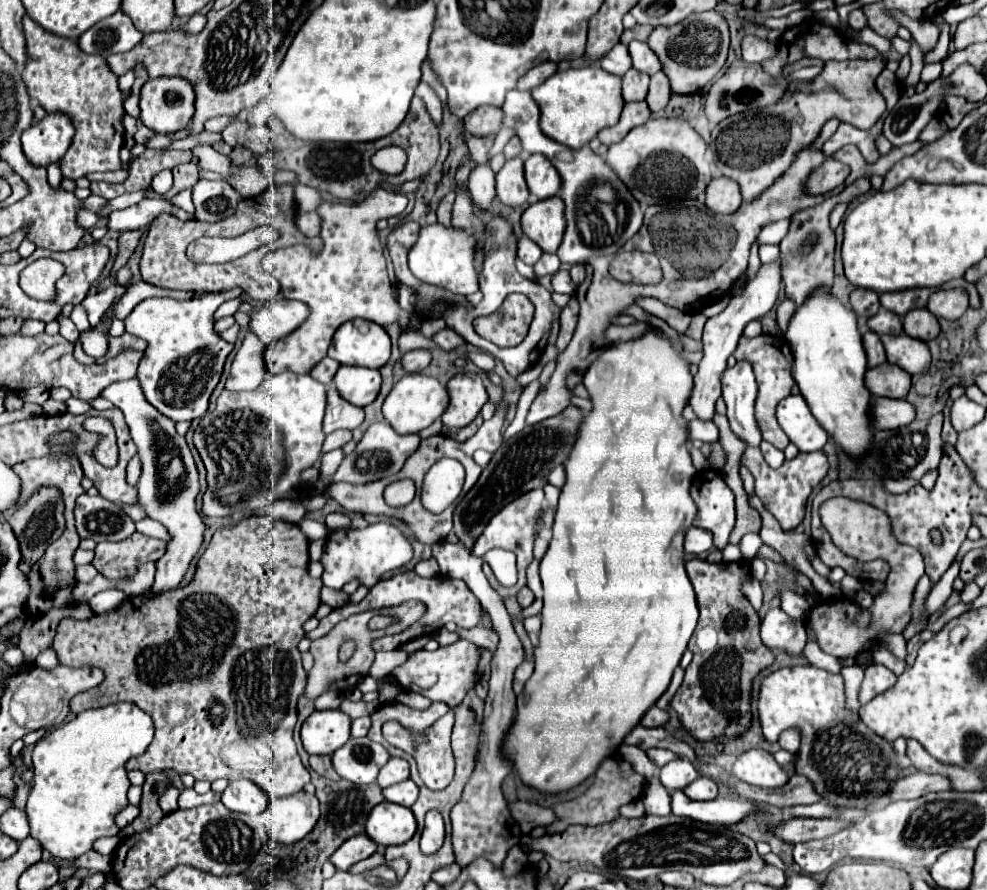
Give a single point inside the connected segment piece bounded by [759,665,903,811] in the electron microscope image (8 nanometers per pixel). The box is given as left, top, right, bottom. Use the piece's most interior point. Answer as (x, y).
(849, 765)

